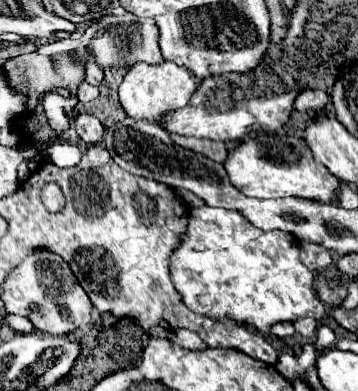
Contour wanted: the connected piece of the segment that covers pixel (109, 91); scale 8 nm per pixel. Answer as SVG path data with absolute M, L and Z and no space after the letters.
M105 69L105 79L101 83L101 95L89 105L85 107L87 113L95 115L97 119L101 119L101 123L105 127L109 127L111 123L115 121L123 121L127 115L119 103L119 97L117 97L117 89L121 85L125 77L125 69Z

